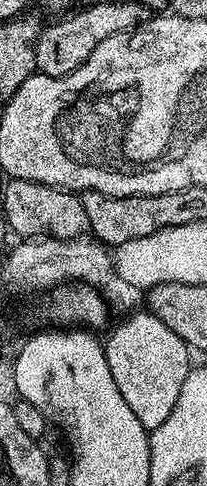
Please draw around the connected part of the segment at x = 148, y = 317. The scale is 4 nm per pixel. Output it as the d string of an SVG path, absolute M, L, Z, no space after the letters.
M148 311L133 313L115 325L108 330L109 338L103 341L111 379L115 379L115 387L119 387L119 395L123 395L135 419L139 419L145 429L155 430L159 423L167 420L179 400L183 379L187 379L191 368L191 350L183 338L167 327L167 323L159 323L159 319Z

